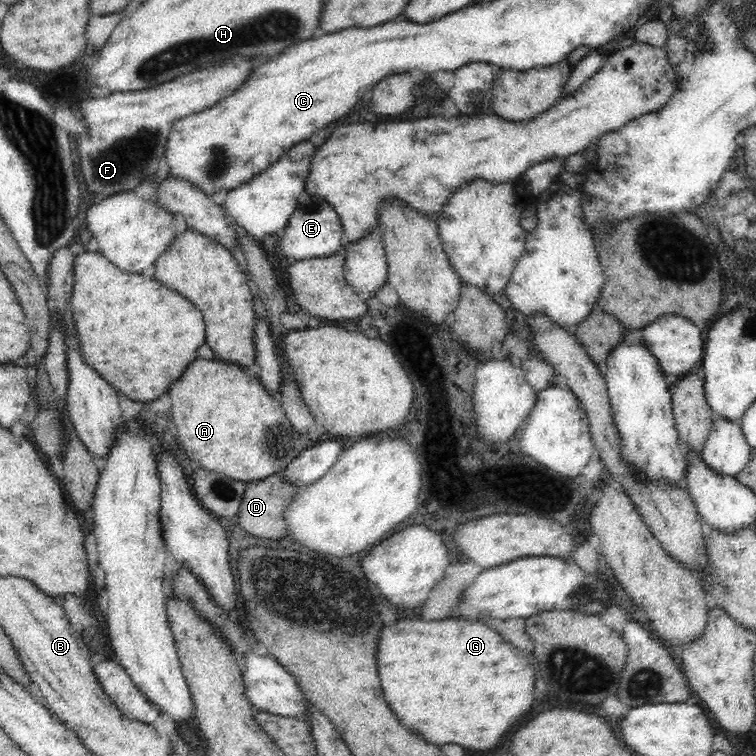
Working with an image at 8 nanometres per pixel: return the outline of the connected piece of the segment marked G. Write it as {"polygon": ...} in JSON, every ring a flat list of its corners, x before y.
{"polygon":[[413,610,396,626,384,626,378,650,378,670,386,700,398,720,432,744,458,744,474,750,492,750,534,706,534,668,528,662,528,654,480,620,472,622,450,616,428,621,422,620]]}

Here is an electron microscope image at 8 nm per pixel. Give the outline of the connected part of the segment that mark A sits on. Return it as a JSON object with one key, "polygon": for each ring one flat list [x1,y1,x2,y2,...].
{"polygon":[[194,360,188,370,184,372,184,376,174,382,170,386,170,398,172,398,172,420,178,431,178,440,181,444,181,448,185,450,191,460,196,460,202,468,206,470,212,470,212,472,218,474,224,474,228,478,235,481,252,482,259,481,263,478,268,478,274,474,279,473,282,469,285,469,289,462,296,458,311,442,306,435,300,434,292,426,292,423,288,420,284,407,279,403,278,399,266,391,266,387,260,383,258,377,248,375,246,369,238,364,226,363,224,361,216,362,216,360]]}

